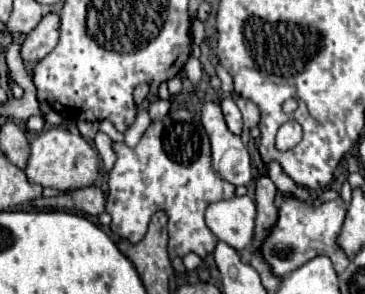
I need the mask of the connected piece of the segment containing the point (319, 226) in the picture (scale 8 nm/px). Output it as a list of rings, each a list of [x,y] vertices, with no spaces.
[[[296,198],[284,200],[280,204],[278,222],[270,230],[270,234],[268,234],[268,238],[262,246],[262,254],[264,254],[266,262],[272,266],[272,272],[276,276],[286,276],[286,274],[290,274],[292,270],[298,270],[300,266],[304,266],[304,262],[310,262],[316,256],[328,256],[334,262],[336,272],[342,274],[348,266],[348,258],[338,248],[336,236],[338,236],[342,224],[344,224],[346,208],[348,206],[342,202],[342,198],[324,202],[320,206],[312,206],[310,202],[302,202],[302,200],[296,200]]]

